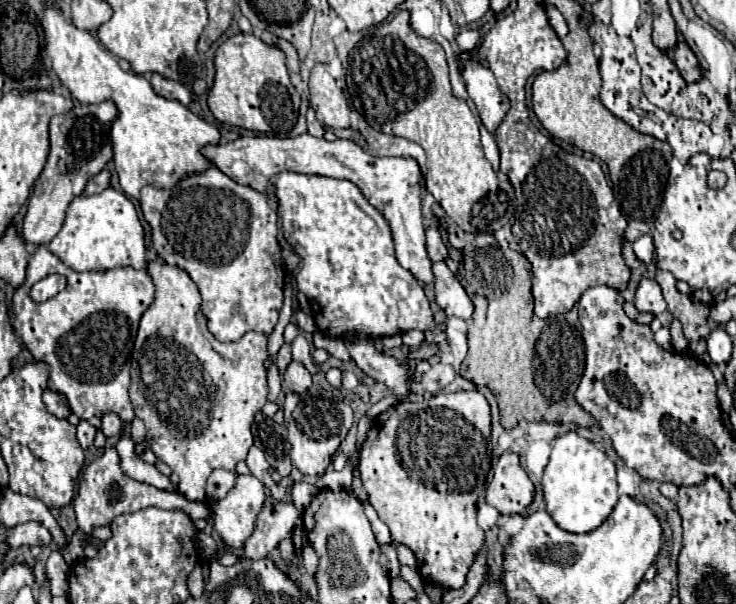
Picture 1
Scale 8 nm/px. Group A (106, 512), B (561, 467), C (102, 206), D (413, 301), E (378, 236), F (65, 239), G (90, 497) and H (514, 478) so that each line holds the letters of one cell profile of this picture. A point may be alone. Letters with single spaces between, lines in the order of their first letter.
A G
B
C F
D E
H

